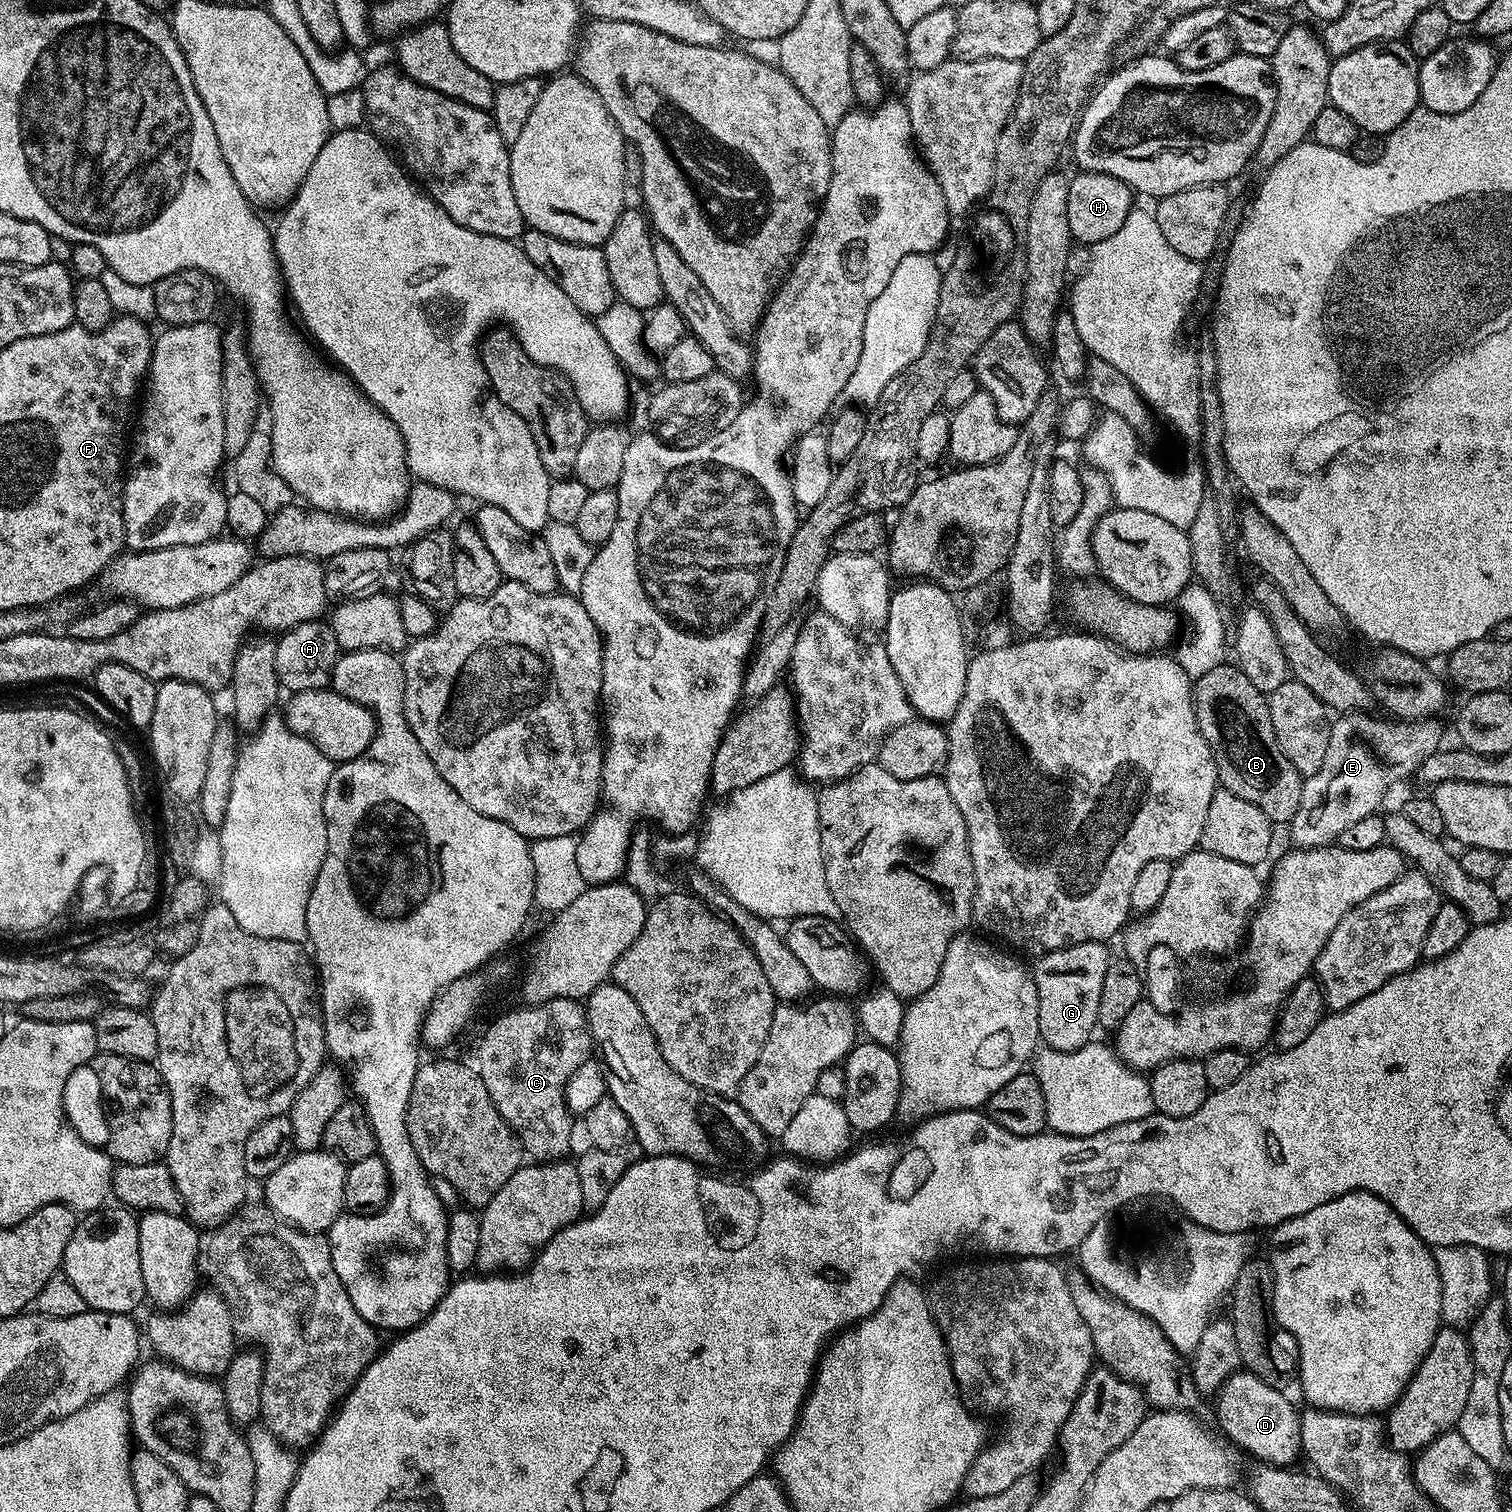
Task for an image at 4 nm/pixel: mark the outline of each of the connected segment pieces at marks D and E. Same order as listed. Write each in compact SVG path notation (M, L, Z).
M1238 1370L1226 1378L1214 1396L1216 1420L1220 1423L1221 1430L1233 1440L1231 1443L1237 1449L1245 1448L1250 1455L1257 1456L1260 1462L1268 1466L1283 1465L1291 1456L1299 1457L1302 1452L1298 1408L1284 1395L1281 1389L1262 1382L1262 1378L1254 1373Z
M1357 710L1355 712L1349 712L1341 715L1339 719L1332 725L1332 737L1328 743L1328 749L1324 755L1324 760L1320 763L1319 769L1313 771L1311 775L1305 779L1304 782L1304 793L1302 794L1302 802L1298 806L1298 814L1294 814L1294 818L1290 821L1290 829L1292 828L1292 840L1293 845L1296 848L1326 848L1335 845L1339 841L1342 830L1350 830L1350 826L1354 826L1354 822L1360 821L1361 818L1367 816L1377 815L1380 803L1384 800L1384 795L1395 786L1399 780L1415 777L1416 771L1422 766L1422 762L1426 762L1426 758L1430 758L1434 753L1441 751L1442 744L1440 739L1443 738L1444 732L1440 729L1440 720L1436 718L1429 718L1426 720L1410 720L1407 722L1393 722L1391 719L1388 720L1375 720L1372 716L1367 716L1369 713L1364 710Z

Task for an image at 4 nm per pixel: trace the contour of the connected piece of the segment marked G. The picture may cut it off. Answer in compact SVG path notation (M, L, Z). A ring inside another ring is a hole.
M1104 942L1091 944L1075 944L1069 948L1059 948L1053 952L1045 952L1034 964L1036 989L1038 990L1038 1026L1041 1041L1054 1050L1069 1052L1078 1050L1083 1044L1093 1039L1092 1031L1097 1031L1100 1023L1100 1003L1102 1002L1103 983L1106 982L1106 970L1110 963L1109 945Z

